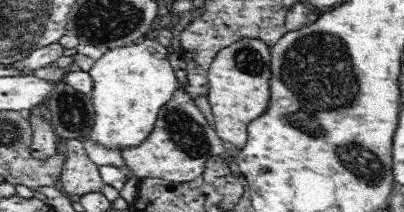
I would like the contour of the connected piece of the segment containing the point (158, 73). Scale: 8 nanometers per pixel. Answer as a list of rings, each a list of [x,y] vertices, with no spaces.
[[[154,35],[104,51],[89,71],[94,81],[91,96],[95,121],[88,139],[111,151],[121,151],[127,147],[137,147],[149,137],[160,109],[179,88],[180,83],[169,64],[171,51],[171,48],[157,42]]]

